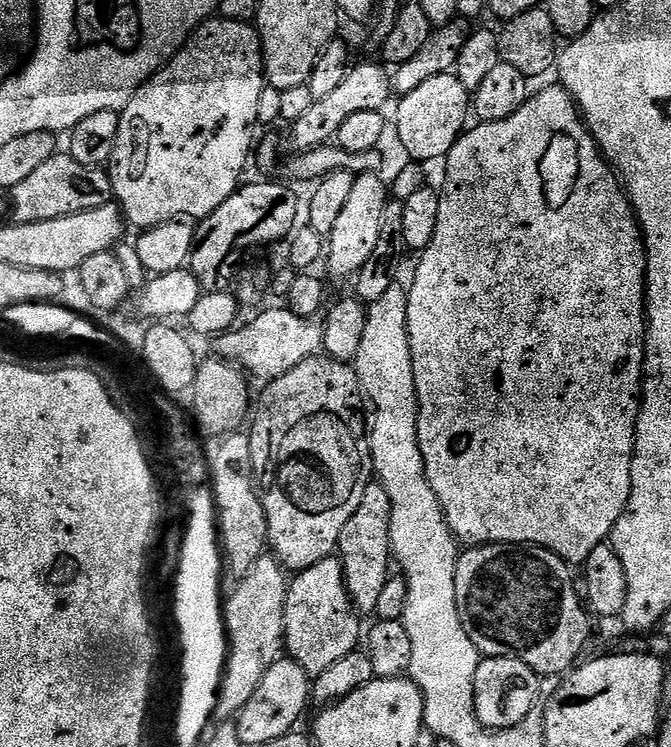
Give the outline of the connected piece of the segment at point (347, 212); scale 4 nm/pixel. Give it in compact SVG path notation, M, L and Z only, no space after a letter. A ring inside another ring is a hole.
M366 172L356 176L354 186L350 186L350 195L342 214L338 214L338 222L334 222L334 230L326 244L326 264L328 272L336 280L355 277L357 272L370 262L370 254L374 254L374 246L378 246L378 233L382 231L382 214L390 199L389 185L380 174Z

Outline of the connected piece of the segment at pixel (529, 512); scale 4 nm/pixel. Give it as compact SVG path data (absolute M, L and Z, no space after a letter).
M555 86L555 87L556 87L556 88L544 88L544 89L542 89L542 90L541 90L541 92L540 92L540 93L538 93L538 94L537 94L537 96L536 96L536 93L535 93L535 94L532 94L532 95L529 95L529 97L528 97L528 100L527 100L527 101L526 101L526 102L525 102L525 103L524 103L524 105L523 105L523 106L522 106L522 110L518 110L518 111L517 111L517 112L515 112L515 113L514 113L514 114L510 114L510 118L506 118L506 119L505 119L505 120L503 120L503 121L502 121L502 122L490 122L490 123L489 123L489 124L481 124L481 123L477 123L477 124L476 124L476 125L475 125L475 127L476 127L476 128L472 128L472 127L469 127L469 128L468 128L468 129L467 129L467 131L465 131L465 132L464 132L464 133L463 133L463 135L461 135L461 137L460 137L460 139L459 139L459 140L457 140L457 141L456 141L456 145L455 145L455 146L453 146L453 147L452 147L452 148L451 148L451 149L450 149L450 150L449 150L449 151L448 151L448 154L447 154L447 157L446 157L446 165L447 165L447 164L448 164L448 169L446 169L446 170L445 170L445 172L444 172L444 188L443 188L443 187L442 187L442 191L441 191L441 192L440 192L440 205L439 205L439 206L438 206L438 226L437 226L437 227L436 227L436 229L435 229L435 230L434 230L434 238L433 238L433 239L432 239L432 241L431 241L431 242L430 242L430 246L429 246L429 247L428 247L428 248L426 248L426 249L424 249L424 251L423 251L423 252L421 252L421 253L419 253L419 256L418 256L418 260L420 260L420 265L418 265L418 266L417 266L417 268L416 268L416 277L414 277L414 278L413 278L413 280L412 280L412 285L410 285L410 286L409 286L409 288L408 288L408 289L406 289L406 295L407 295L407 298L408 298L408 337L409 337L409 338L410 338L410 354L411 354L411 355L412 355L412 365L413 365L413 366L414 366L414 386L415 386L415 387L416 387L416 401L417 401L417 402L418 402L418 446L419 446L419 447L420 447L420 449L421 449L421 450L422 450L422 462L423 462L423 463L424 463L424 469L425 469L425 470L426 470L426 478L427 478L427 479L428 479L428 481L429 481L429 482L430 482L430 486L431 486L431 487L432 487L432 489L433 489L433 490L434 490L434 494L435 494L435 495L436 495L436 497L437 497L437 498L438 498L438 502L439 502L439 503L440 503L440 505L441 505L441 506L442 506L442 510L443 510L443 511L444 511L444 517L445 517L445 518L446 518L446 522L447 522L447 523L448 523L448 525L449 525L449 526L450 526L450 530L451 530L451 531L452 531L452 534L453 534L453 536L455 536L455 537L456 537L456 539L457 539L457 541L459 541L459 543L460 543L460 544L461 544L461 545L464 545L464 546L479 546L479 545L481 545L481 544L522 544L522 545L525 545L525 546L535 546L535 547L538 547L538 548L545 548L545 549L546 549L546 550L550 550L550 551L551 551L551 552L553 552L553 553L554 553L554 554L558 554L558 555L559 555L559 556L560 556L560 557L562 557L562 559L563 559L563 560L564 560L564 563L565 563L565 564L567 564L567 565L569 565L569 566L582 566L582 565L584 565L584 563L586 563L586 562L587 562L587 561L588 561L588 559L589 559L589 558L590 558L590 554L594 554L594 550L598 550L598 546L599 546L599 545L600 545L600 544L602 544L602 543L605 543L605 541L607 541L607 540L608 540L608 539L609 539L609 537L611 537L611 535L612 535L612 531L613 531L613 530L614 530L614 526L615 526L615 525L616 525L616 523L617 523L617 522L618 522L618 518L622 518L622 514L623 514L623 513L624 513L624 511L625 511L625 510L626 510L626 506L627 506L627 505L628 505L628 499L629 499L629 498L630 498L630 490L631 490L631 489L632 489L632 451L633 451L633 450L634 450L634 446L635 446L635 445L636 445L636 423L637 423L637 422L638 422L638 418L639 418L639 417L640 417L640 401L641 401L641 399L642 399L642 389L643 389L643 386L644 386L644 335L645 335L645 334L646 334L646 330L647 330L647 329L648 329L648 322L647 322L647 319L646 319L646 301L645 301L645 298L644 298L644 290L645 290L645 287L646 287L646 281L647 281L647 279L648 279L648 249L647 249L647 248L645 248L645 246L644 246L644 238L643 238L643 235L642 235L642 233L641 233L641 231L640 231L640 223L638 223L638 221L637 221L637 220L636 220L636 213L635 213L635 212L633 212L633 211L632 211L632 201L631 201L631 199L630 199L630 197L629 197L629 195L628 195L628 193L627 193L627 191L625 191L625 189L624 189L624 188L623 188L623 187L622 187L622 181L621 181L621 179L620 179L620 177L619 177L619 175L617 175L617 173L616 173L616 172L615 172L615 171L614 171L614 169L613 169L613 167L612 167L612 165L611 165L611 164L609 164L609 163L608 163L608 161L607 161L607 160L605 160L605 159L604 159L604 156L603 156L603 154L601 154L601 152L600 152L600 148L599 148L599 147L598 147L598 146L597 146L597 145L596 145L596 139L594 139L594 138L593 138L593 137L592 137L592 134L591 134L591 132L589 132L589 130L588 130L588 126L587 126L587 124L585 124L585 123L584 123L584 118L583 118L583 116L581 116L581 114L580 114L580 109L579 109L579 108L577 108L577 107L576 107L576 101L575 101L575 100L573 100L573 99L572 99L572 95L570 95L570 93L569 93L569 92L567 92L567 91L566 91L566 90L565 90L565 89L564 89L564 87L562 87L562 86Z

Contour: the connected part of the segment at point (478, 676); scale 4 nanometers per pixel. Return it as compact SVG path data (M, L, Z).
M490 656L481 659L478 670L474 674L474 710L478 722L484 728L499 730L516 728L530 714L530 710L538 707L542 696L542 680L526 662L513 656Z

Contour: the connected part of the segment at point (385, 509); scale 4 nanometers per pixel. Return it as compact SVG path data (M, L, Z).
M368 483L358 510L354 510L354 518L350 518L350 522L346 522L346 526L340 531L338 545L338 559L344 566L344 581L348 587L348 596L357 613L375 613L378 598L388 581L390 575L388 567L393 567L394 564L390 538L391 521L390 494L386 494L380 483Z

